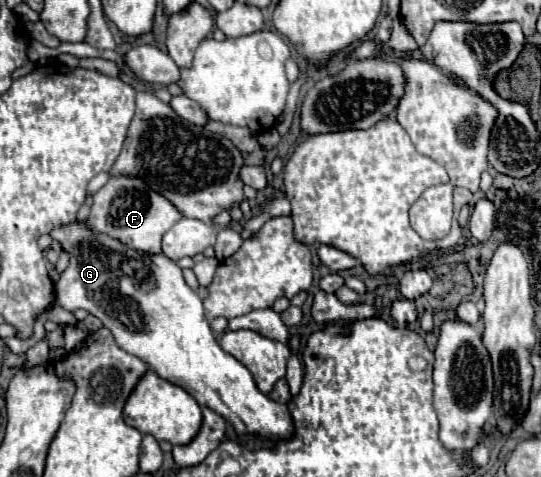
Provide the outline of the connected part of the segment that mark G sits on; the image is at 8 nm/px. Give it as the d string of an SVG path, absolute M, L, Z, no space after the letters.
M71 222L71 224L59 226L51 230L51 236L61 244L61 248L69 254L69 260L71 260L69 268L61 274L55 286L55 296L59 306L63 306L69 312L83 308L89 314L97 316L103 322L103 326L113 332L115 342L125 352L135 354L137 358L147 362L155 374L187 390L201 406L207 406L219 412L225 420L233 424L233 428L239 434L257 432L271 440L283 440L291 436L293 422L291 422L287 404L275 402L269 396L261 394L255 386L251 372L231 354L221 350L203 314L203 302L185 284L183 272L177 266L177 262L169 260L163 254L141 254L121 244L119 240L93 230L87 222Z

